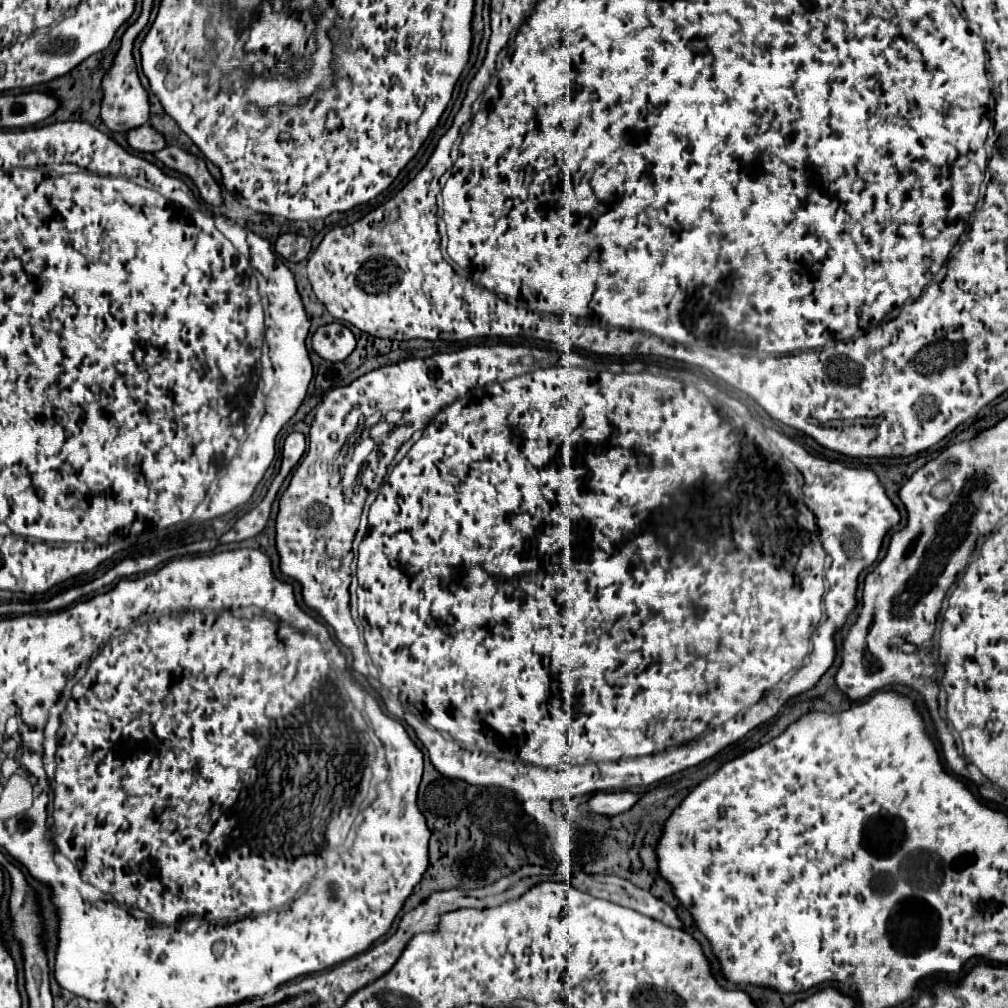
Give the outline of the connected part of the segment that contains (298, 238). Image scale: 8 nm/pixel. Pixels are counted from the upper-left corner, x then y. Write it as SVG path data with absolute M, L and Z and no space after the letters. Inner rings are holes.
M283 234L275 242L275 251L289 262L301 262L308 258L309 252L311 252L311 238L307 238L303 234Z

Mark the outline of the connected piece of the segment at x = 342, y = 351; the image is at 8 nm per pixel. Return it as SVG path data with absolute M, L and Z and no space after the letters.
M333 322L333 324L321 326L313 334L311 346L321 358L325 358L329 362L341 362L341 360L349 358L351 352L357 348L357 340L347 326Z

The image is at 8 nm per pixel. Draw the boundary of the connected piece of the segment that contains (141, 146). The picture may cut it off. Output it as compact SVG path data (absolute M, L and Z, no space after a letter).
M145 124L141 128L133 128L127 134L127 142L131 148L139 152L159 152L167 146L167 140L163 134L159 134L153 126Z

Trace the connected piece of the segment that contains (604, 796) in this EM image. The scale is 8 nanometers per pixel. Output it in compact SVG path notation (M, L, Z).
M621 790L621 792L597 792L589 798L587 808L595 814L605 814L605 816L615 816L621 812L631 810L637 802L641 800L639 792L631 790Z

